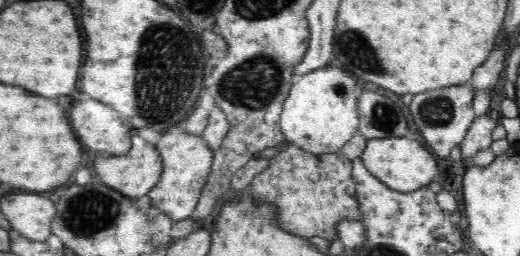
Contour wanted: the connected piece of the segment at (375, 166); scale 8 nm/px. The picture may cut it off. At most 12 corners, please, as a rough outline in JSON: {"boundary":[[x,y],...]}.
{"boundary":[[420,139],[367,140],[360,159],[400,193],[435,185],[438,163]]}

